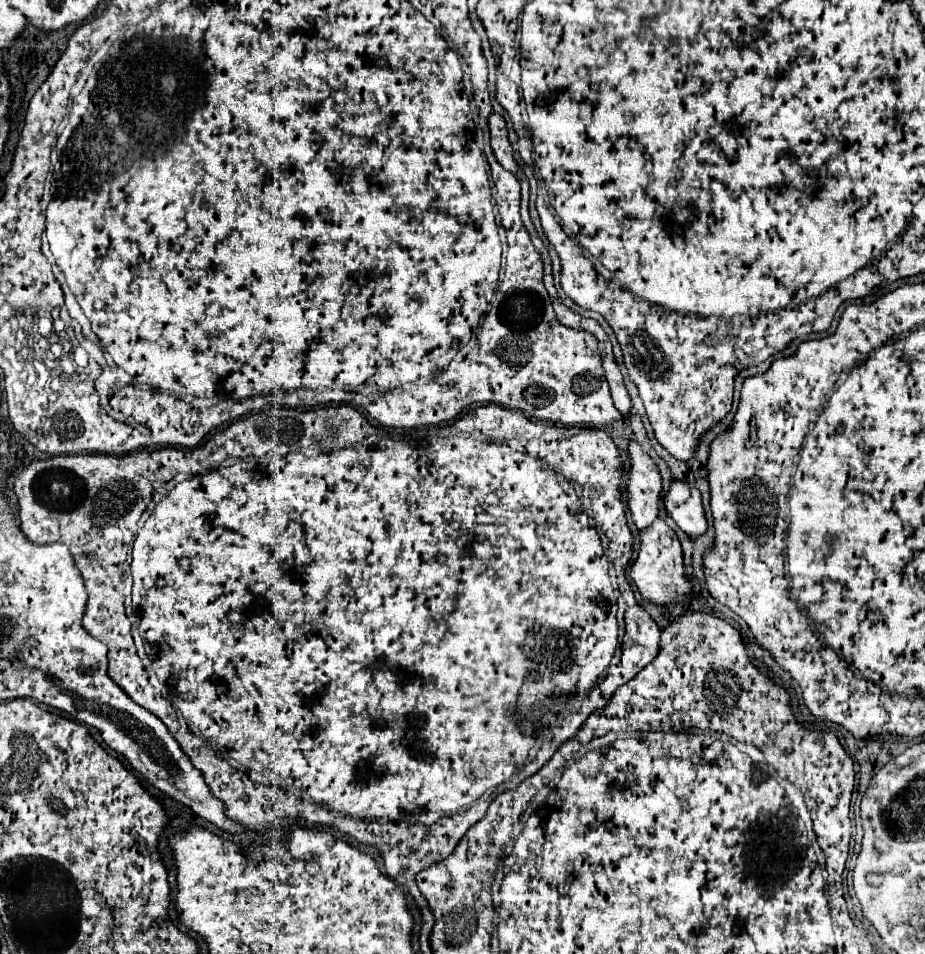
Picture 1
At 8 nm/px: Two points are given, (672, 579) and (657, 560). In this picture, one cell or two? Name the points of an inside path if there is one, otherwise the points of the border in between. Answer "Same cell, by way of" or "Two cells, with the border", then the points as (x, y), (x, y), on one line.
Same cell, by way of (656, 576)

